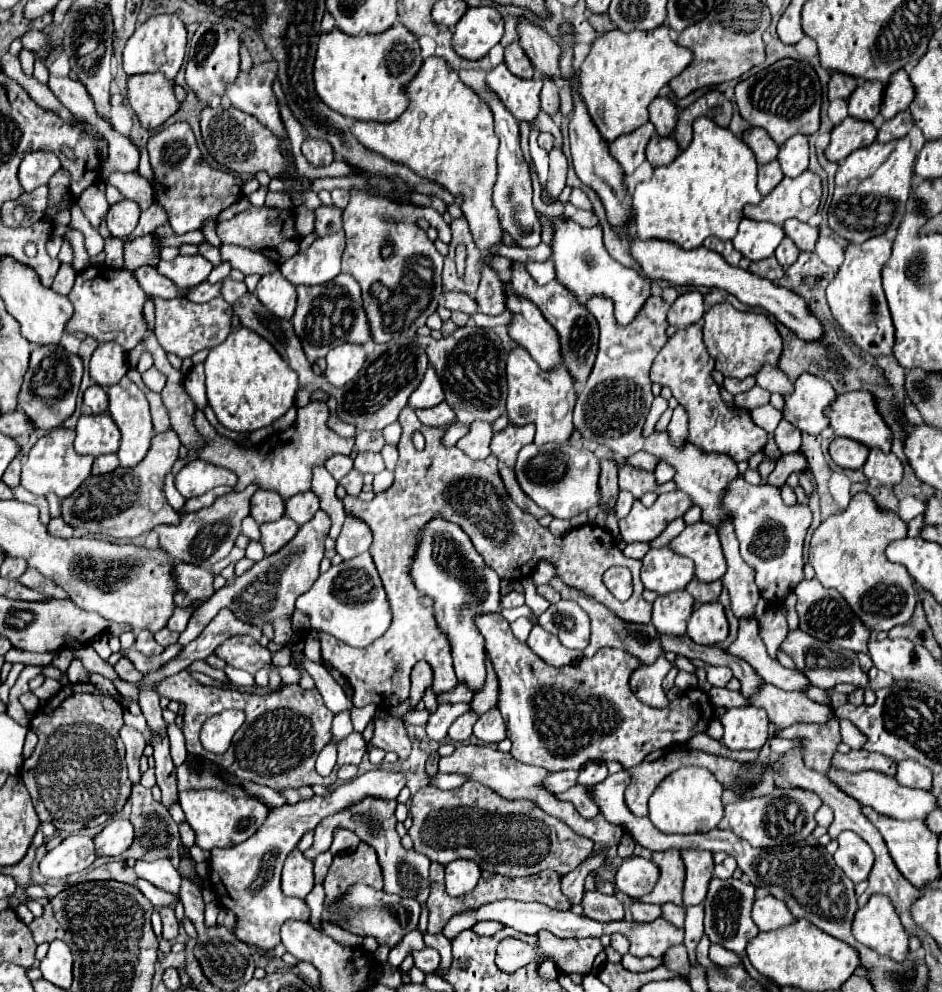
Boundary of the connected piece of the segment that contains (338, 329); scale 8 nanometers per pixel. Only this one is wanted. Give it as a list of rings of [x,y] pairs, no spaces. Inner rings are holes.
[[[342,273],[338,275],[338,279],[332,279],[330,283],[316,285],[316,287],[298,285],[296,293],[298,293],[298,305],[290,321],[312,365],[316,365],[318,359],[324,359],[326,353],[338,343],[346,343],[346,341],[368,343],[370,341],[370,329],[366,327],[366,313],[362,309],[360,287],[350,275]]]

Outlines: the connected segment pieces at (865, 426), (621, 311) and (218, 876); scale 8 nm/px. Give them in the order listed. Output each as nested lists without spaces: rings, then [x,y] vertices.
[[[850,391],[838,395],[832,405],[824,409],[836,437],[854,439],[868,449],[878,447],[890,451],[892,433],[876,411],[874,397],[868,391]]]
[[[570,219],[554,221],[554,239],[552,239],[552,261],[556,269],[556,281],[560,281],[570,293],[576,295],[580,305],[586,305],[592,297],[606,297],[614,301],[614,317],[620,327],[626,327],[642,309],[650,297],[650,279],[640,275],[634,269],[622,267],[614,261],[602,243],[602,227],[580,227]]]
[[[368,771],[338,789],[334,789],[328,797],[314,797],[310,801],[298,805],[286,805],[268,813],[262,827],[244,843],[226,849],[212,849],[210,851],[210,885],[216,895],[216,901],[230,909],[236,915],[234,935],[250,947],[258,951],[270,951],[280,943],[280,927],[290,919],[308,921],[310,909],[304,899],[290,899],[280,889],[280,871],[284,859],[290,851],[296,849],[298,841],[304,833],[314,831],[316,825],[326,817],[334,815],[334,811],[342,811],[350,803],[358,803],[360,799],[374,795],[382,799],[396,799],[398,793],[404,789],[406,777],[400,771]]]

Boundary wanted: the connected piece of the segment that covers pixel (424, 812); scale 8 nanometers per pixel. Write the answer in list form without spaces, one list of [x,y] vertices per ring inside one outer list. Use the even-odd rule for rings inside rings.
[[[478,781],[464,783],[452,791],[424,787],[412,795],[410,815],[414,825],[408,829],[408,835],[414,841],[414,849],[428,855],[430,861],[448,865],[454,859],[472,859],[480,869],[504,877],[526,877],[544,869],[566,875],[588,859],[594,847],[588,837],[574,833],[536,803],[528,799],[504,799]]]

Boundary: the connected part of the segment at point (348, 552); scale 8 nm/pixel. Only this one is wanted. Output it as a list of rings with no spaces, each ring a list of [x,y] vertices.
[[[348,515],[346,523],[342,527],[340,539],[336,541],[336,553],[342,559],[350,559],[350,557],[356,557],[358,553],[368,551],[370,543],[372,543],[370,527],[364,521],[354,519],[352,515]]]

